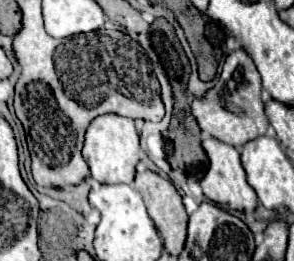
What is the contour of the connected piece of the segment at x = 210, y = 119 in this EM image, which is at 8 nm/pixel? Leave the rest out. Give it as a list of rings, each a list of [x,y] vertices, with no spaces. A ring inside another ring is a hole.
[[[237,48],[231,54],[227,54],[221,72],[213,78],[213,88],[209,88],[205,96],[193,98],[191,110],[197,118],[203,138],[213,136],[225,144],[235,146],[235,148],[241,148],[245,142],[255,140],[267,132],[269,122],[267,122],[267,116],[263,112],[261,78],[259,78],[259,72],[257,72],[253,60],[249,58],[249,54],[243,48]],[[227,102],[241,108],[241,112],[235,114],[235,112],[227,110],[225,108]]]

